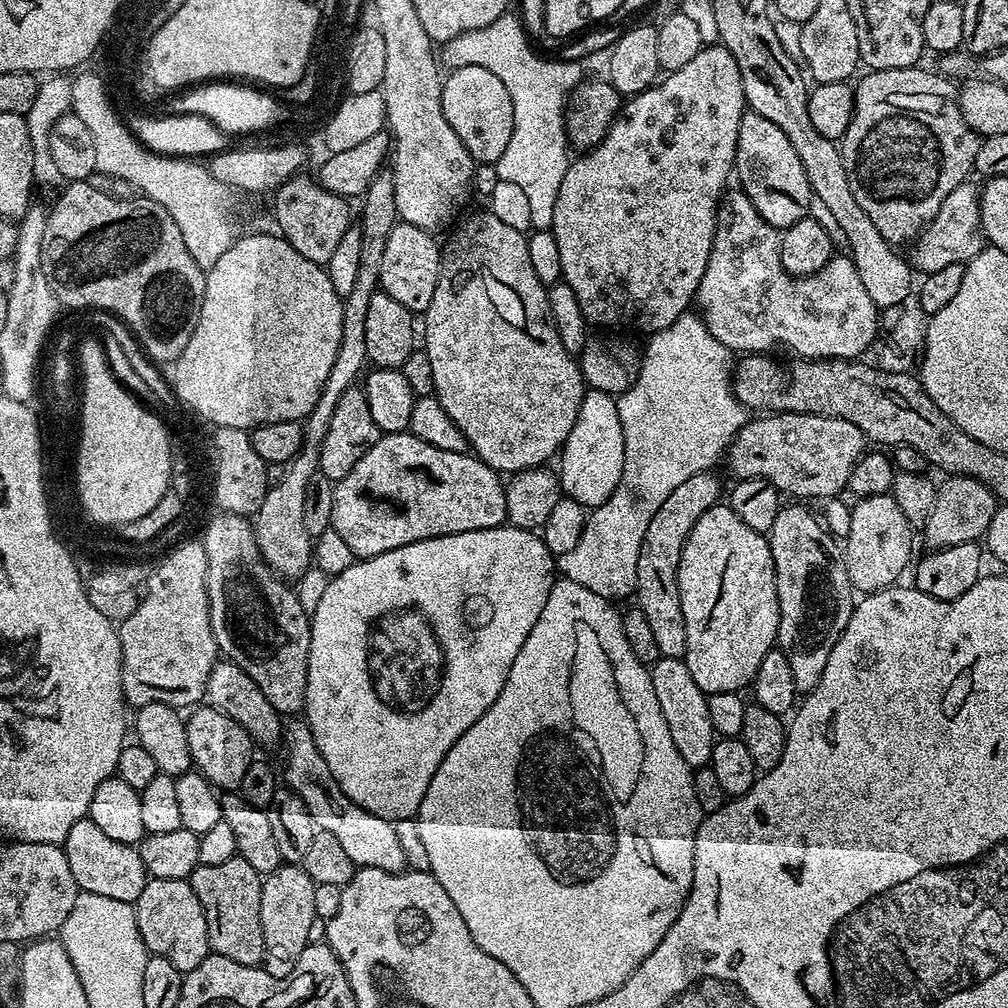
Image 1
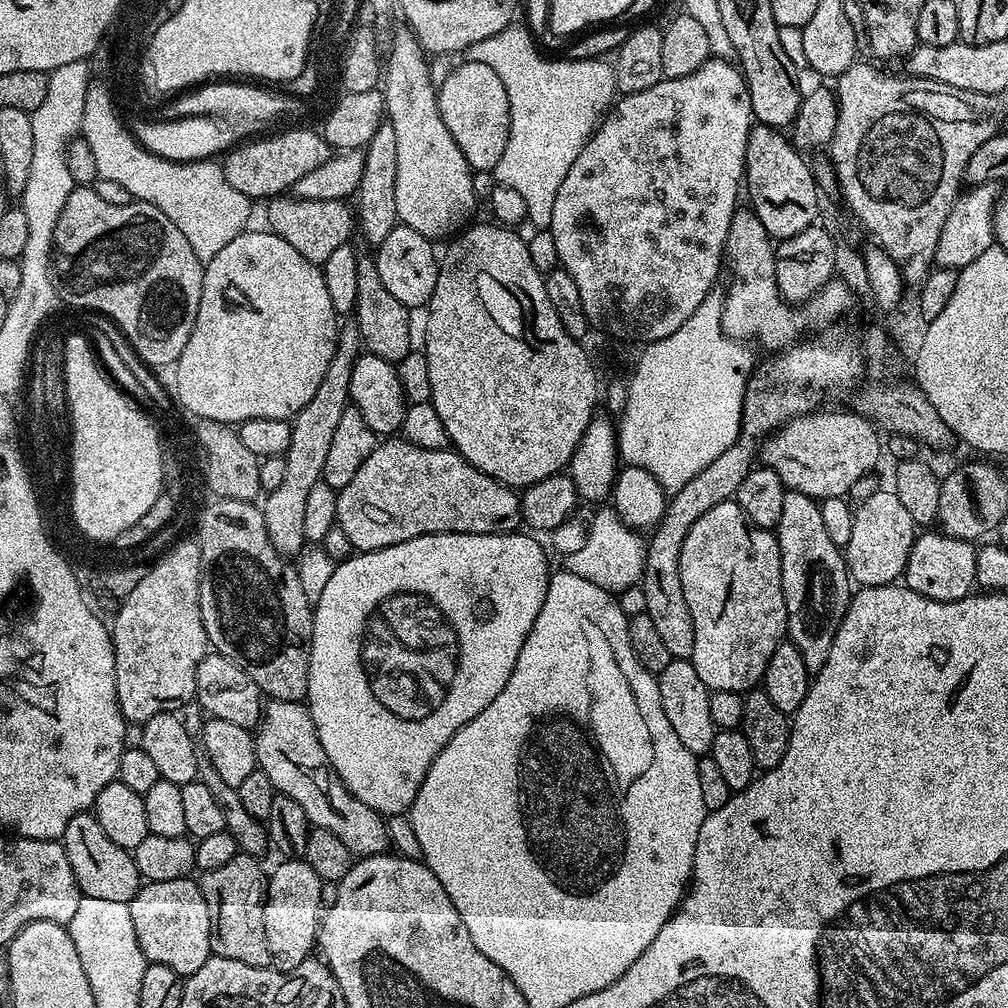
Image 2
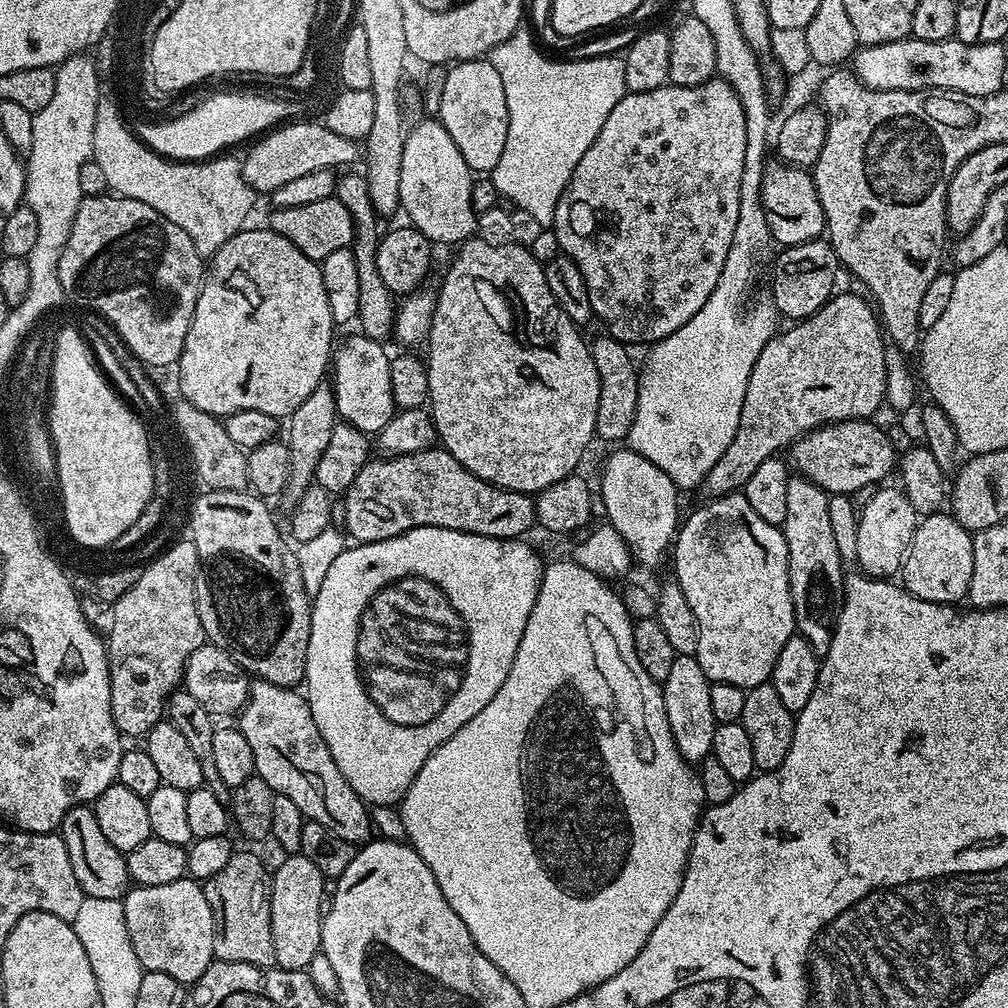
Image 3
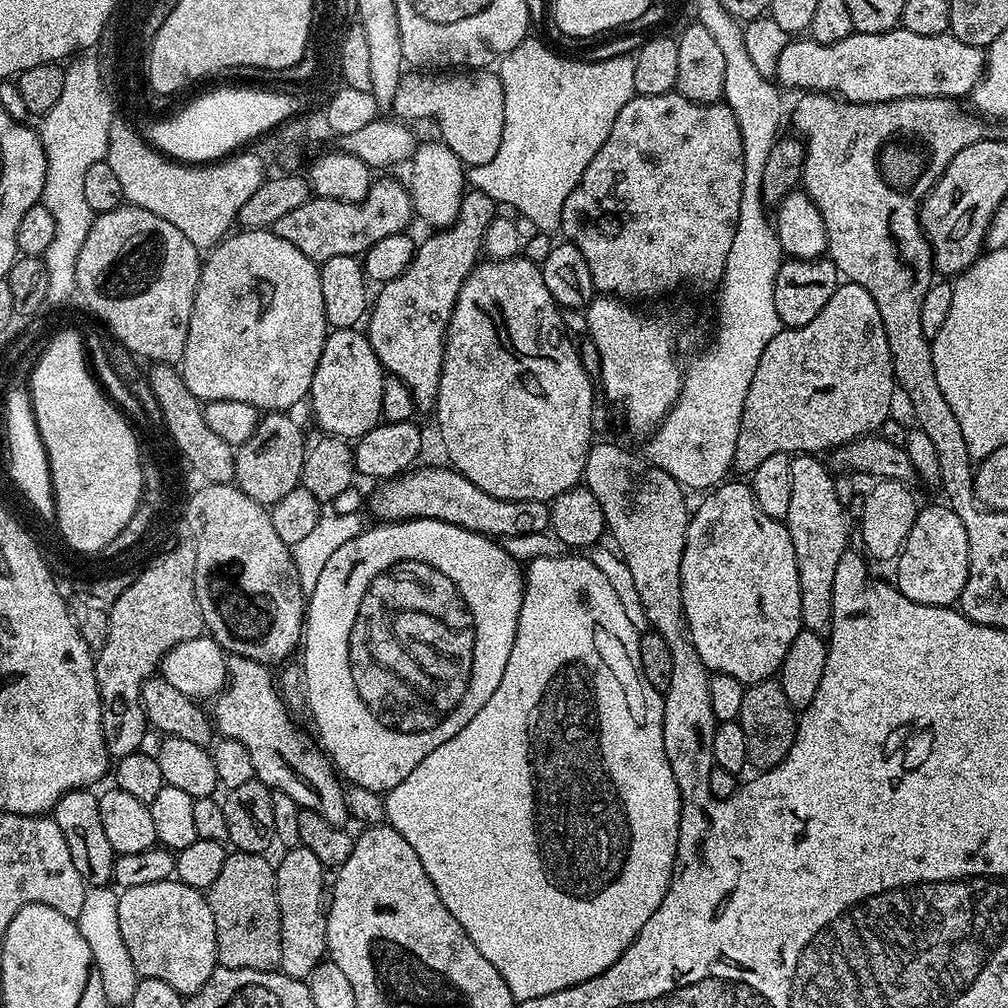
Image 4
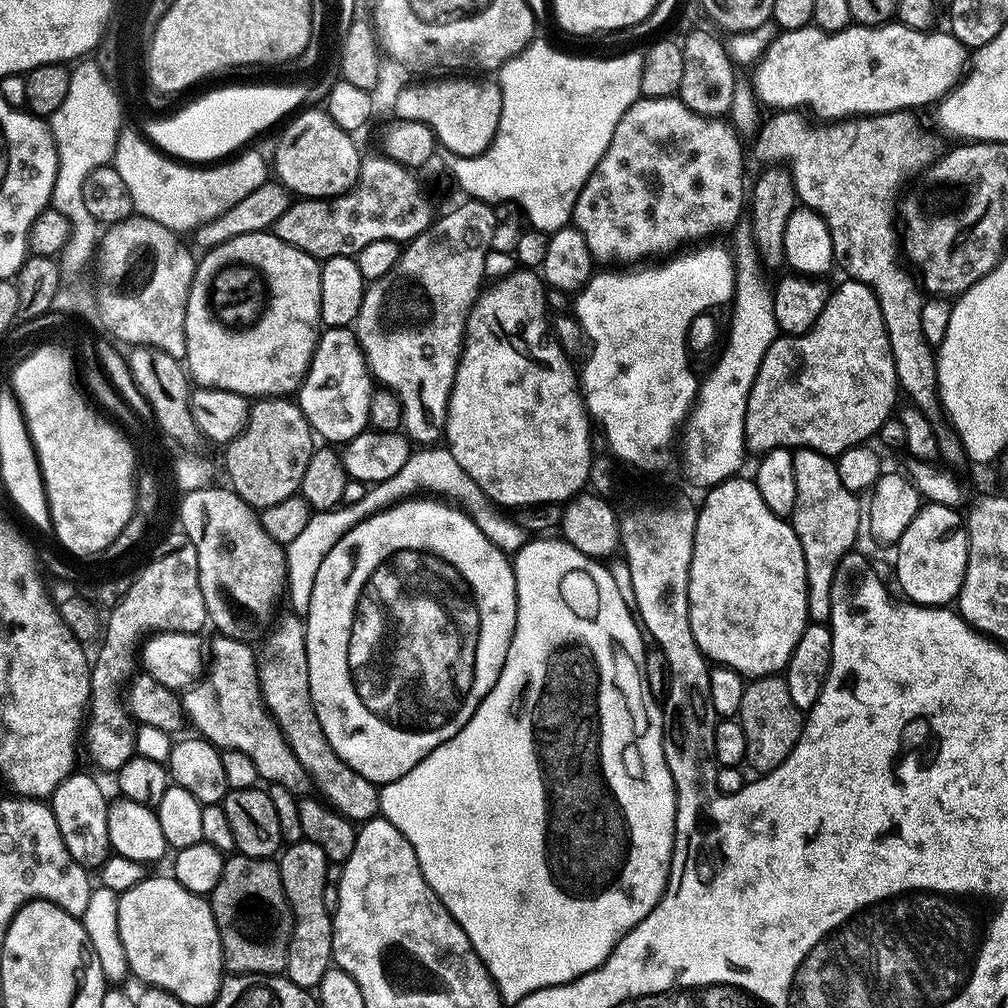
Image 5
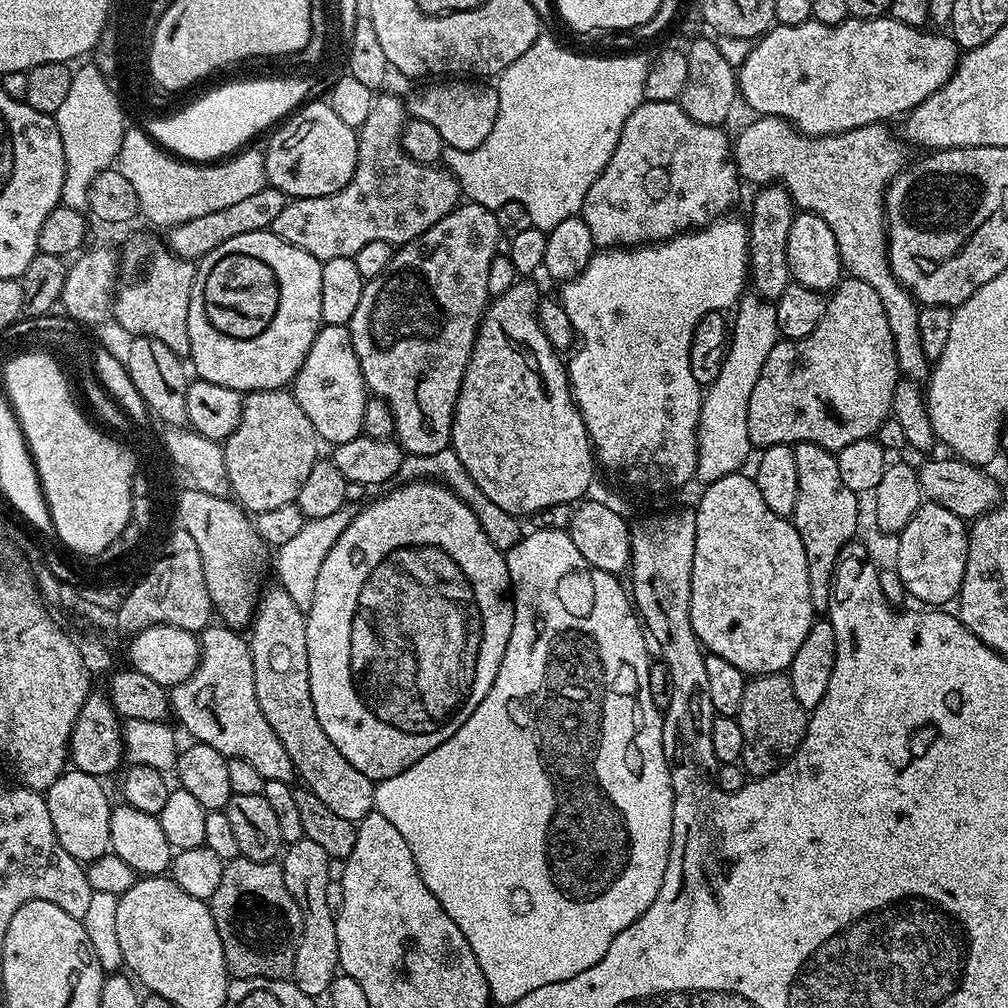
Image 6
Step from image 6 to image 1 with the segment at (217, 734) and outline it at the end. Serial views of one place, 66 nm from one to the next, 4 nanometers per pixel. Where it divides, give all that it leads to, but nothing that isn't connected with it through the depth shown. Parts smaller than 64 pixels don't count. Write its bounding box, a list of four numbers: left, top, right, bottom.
[282,718,406,872]

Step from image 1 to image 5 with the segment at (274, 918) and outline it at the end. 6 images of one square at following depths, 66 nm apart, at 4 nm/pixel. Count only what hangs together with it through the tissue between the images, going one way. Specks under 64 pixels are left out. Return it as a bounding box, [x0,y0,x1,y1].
[279,839,333,989]

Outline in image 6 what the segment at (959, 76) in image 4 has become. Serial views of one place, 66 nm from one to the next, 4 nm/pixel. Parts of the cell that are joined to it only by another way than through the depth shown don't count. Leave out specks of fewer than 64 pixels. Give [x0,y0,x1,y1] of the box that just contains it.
[738,15,962,136]

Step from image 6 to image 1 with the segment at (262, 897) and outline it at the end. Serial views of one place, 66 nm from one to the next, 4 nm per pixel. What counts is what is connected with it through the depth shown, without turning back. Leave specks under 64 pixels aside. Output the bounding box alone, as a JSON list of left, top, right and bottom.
[190,856,264,968]

